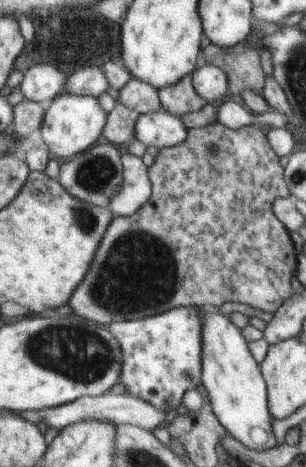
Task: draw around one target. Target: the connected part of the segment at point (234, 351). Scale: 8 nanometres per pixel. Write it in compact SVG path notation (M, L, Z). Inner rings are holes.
M200 308L203 318L201 382L208 392L214 416L226 433L250 450L270 450L279 446L272 431L273 416L267 405L267 386L241 330L229 316L220 314L218 308Z

